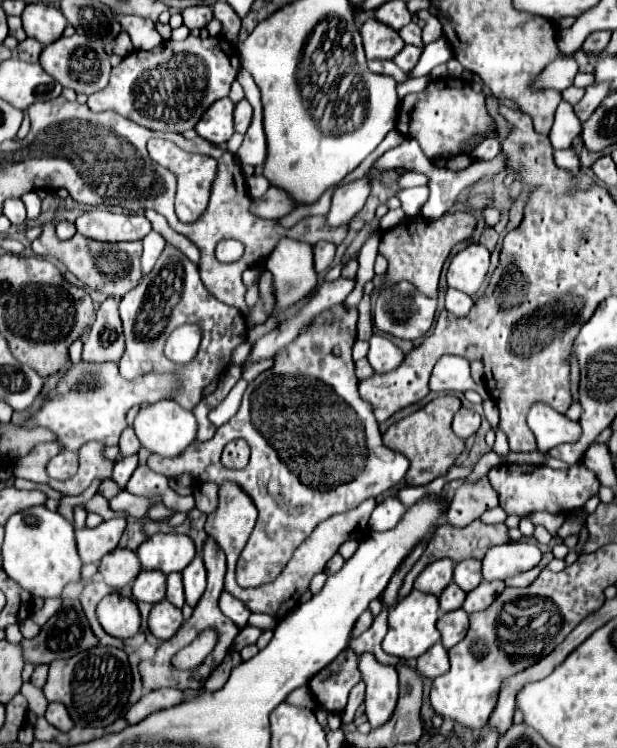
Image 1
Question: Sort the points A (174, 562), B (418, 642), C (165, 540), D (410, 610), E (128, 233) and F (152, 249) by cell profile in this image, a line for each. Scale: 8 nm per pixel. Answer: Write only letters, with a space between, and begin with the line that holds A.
A C
B D
E
F

